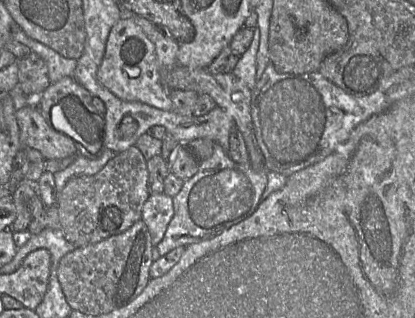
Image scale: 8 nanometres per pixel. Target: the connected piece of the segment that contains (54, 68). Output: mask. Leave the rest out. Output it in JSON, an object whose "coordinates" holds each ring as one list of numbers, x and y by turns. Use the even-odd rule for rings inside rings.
{"coordinates":[[19,28,18,39,23,45,42,58,48,67,48,77,51,83,58,82,63,77,73,77,77,60,65,58,48,46,28,37]]}

